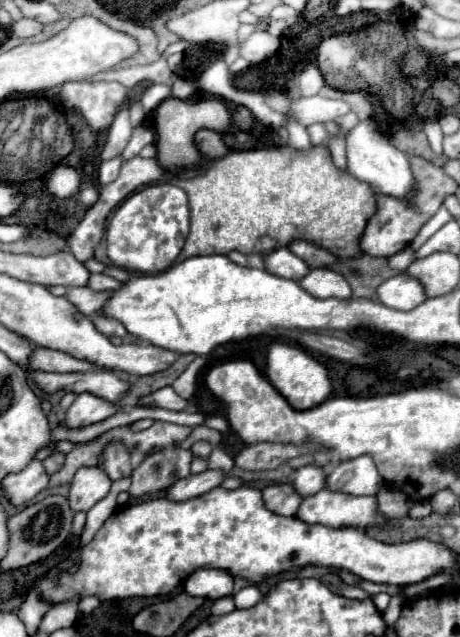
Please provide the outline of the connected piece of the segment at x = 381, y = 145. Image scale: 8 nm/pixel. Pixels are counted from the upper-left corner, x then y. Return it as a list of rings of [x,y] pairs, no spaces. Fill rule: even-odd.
[[[373,119],[361,121],[347,137],[347,169],[351,175],[355,175],[359,181],[369,183],[379,193],[401,199],[401,201],[405,201],[409,195],[417,191],[417,183],[415,183],[415,177],[409,165],[409,157],[397,147],[393,147],[389,139],[383,137],[375,129]]]

